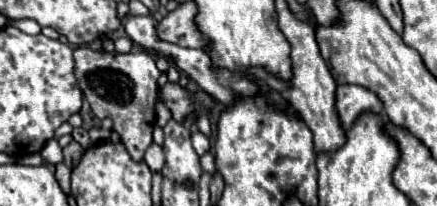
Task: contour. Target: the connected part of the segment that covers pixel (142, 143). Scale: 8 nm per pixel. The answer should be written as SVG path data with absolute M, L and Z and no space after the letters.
M91 47L73 49L73 59L77 85L83 91L83 97L89 101L93 115L99 119L109 117L113 121L113 131L119 133L121 143L129 151L131 159L141 163L147 147L153 143L151 131L155 127L157 79L161 75L155 59L147 51L121 55Z

